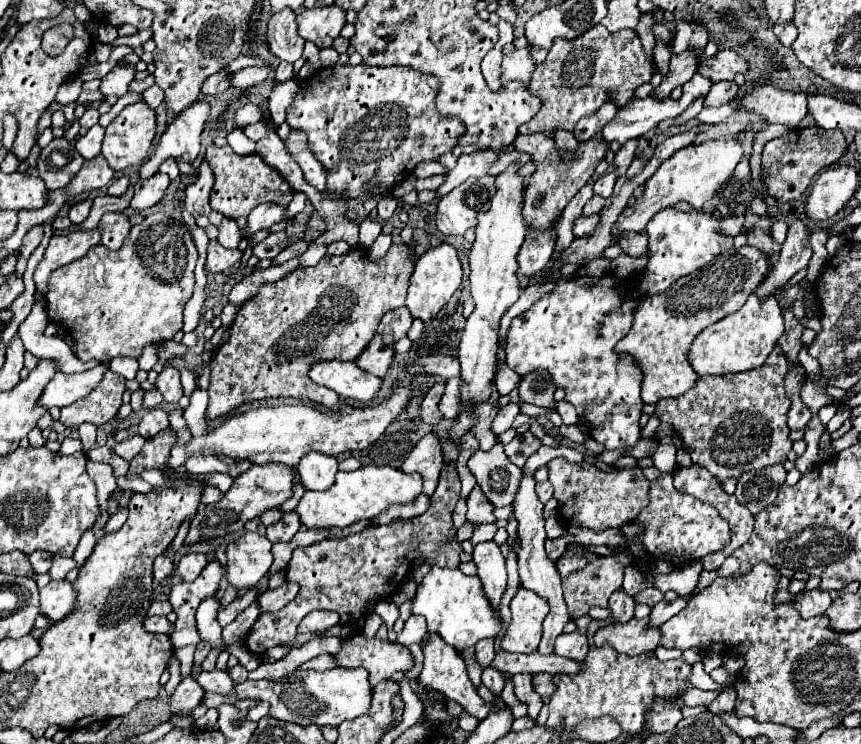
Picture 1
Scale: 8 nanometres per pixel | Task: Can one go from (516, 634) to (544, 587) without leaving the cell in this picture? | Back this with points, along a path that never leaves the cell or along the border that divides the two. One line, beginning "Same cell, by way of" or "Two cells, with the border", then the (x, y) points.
Two cells, with the border (522, 587), (526, 588), (526, 590), (531, 590), (534, 594), (548, 602), (549, 612), (542, 624), (542, 639), (538, 651)

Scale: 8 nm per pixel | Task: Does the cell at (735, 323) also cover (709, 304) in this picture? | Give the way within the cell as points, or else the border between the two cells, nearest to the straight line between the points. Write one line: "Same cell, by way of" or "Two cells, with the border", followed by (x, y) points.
Two cells, with the border (699, 377), (694, 372), (687, 357), (694, 338), (702, 330), (708, 328), (708, 326), (740, 310), (750, 297), (750, 294), (755, 293)

